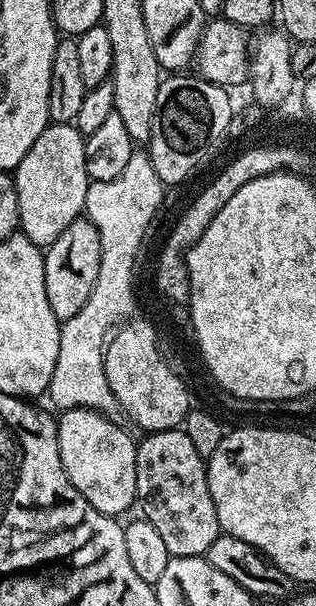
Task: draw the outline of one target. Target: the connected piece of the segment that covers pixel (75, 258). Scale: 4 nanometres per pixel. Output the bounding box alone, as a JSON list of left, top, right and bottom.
[44,216,100,322]

